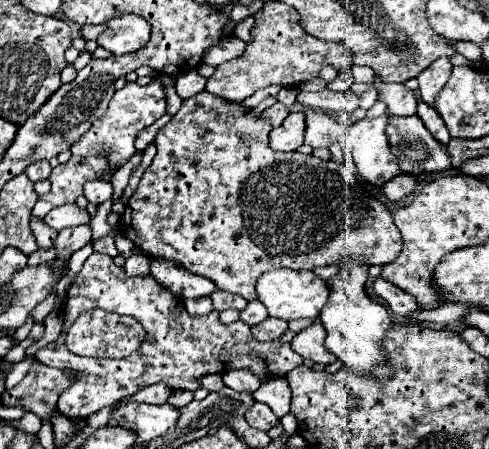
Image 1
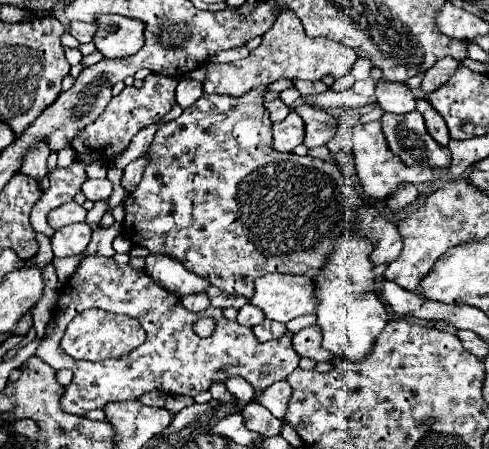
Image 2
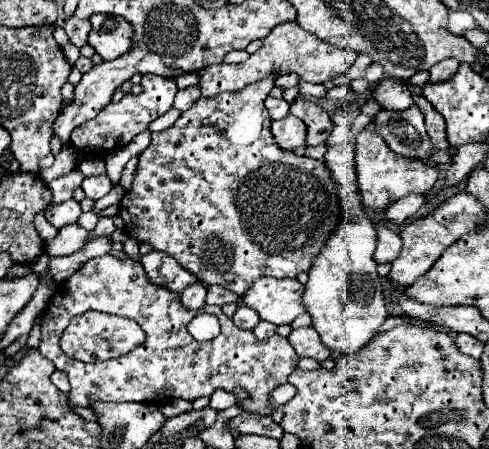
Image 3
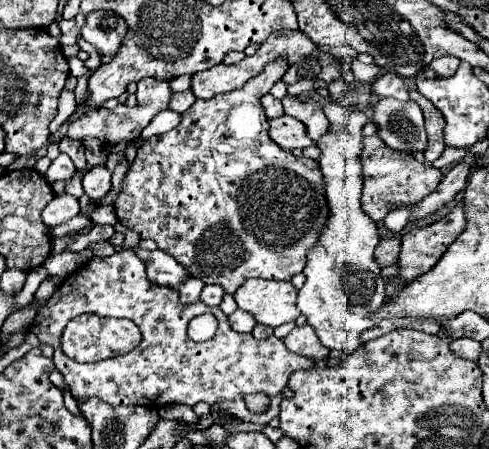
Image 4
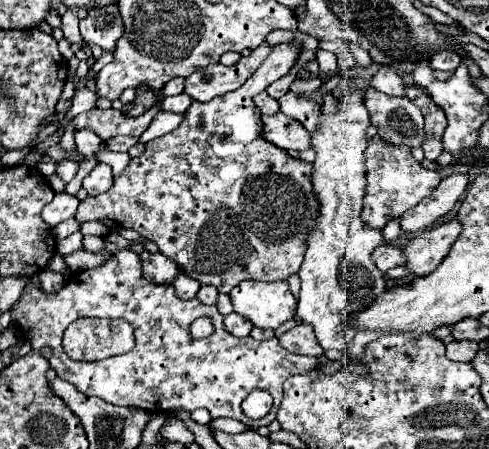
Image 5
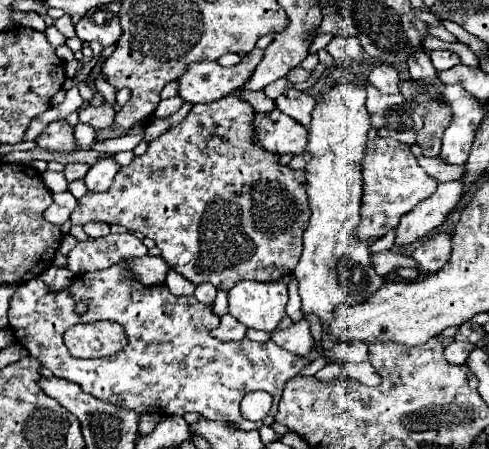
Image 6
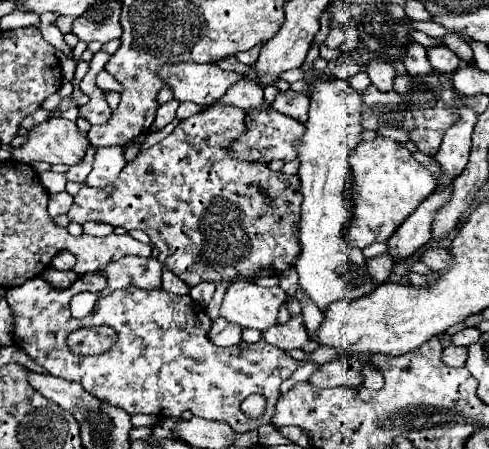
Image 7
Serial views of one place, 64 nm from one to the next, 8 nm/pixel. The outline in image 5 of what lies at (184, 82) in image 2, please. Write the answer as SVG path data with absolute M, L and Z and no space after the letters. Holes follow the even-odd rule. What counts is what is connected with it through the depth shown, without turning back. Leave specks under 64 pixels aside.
M186 92L178 94L178 96L168 96L164 98L164 110L172 110L172 112L186 112L186 108L192 104L192 98L186 96Z

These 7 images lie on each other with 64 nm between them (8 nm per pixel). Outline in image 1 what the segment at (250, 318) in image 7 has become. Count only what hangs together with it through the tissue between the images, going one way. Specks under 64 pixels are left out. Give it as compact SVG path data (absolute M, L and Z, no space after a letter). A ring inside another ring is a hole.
M278 268L266 272L264 276L260 276L256 284L256 292L258 292L258 300L266 304L270 316L282 318L286 322L300 320L300 318L318 318L320 310L324 308L330 296L330 288L326 280L316 276L312 270L292 270L292 268Z

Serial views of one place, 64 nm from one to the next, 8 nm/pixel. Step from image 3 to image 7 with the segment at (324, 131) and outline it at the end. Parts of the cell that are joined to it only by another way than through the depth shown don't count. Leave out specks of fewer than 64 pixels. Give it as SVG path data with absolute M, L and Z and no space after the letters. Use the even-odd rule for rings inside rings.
M286 90L286 92L280 92L276 96L276 100L272 102L272 108L306 124L308 122L308 106L310 106L310 98L306 94L300 94L300 92L294 92L294 90Z

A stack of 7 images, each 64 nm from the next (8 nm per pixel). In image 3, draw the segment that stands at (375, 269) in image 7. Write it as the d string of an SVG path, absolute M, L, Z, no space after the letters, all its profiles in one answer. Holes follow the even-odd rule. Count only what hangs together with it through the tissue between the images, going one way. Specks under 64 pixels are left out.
M378 224L376 226L376 236L378 236L378 246L376 246L376 252L374 252L374 260L378 264L392 262L400 254L400 248L402 248L400 234L390 230L384 224Z

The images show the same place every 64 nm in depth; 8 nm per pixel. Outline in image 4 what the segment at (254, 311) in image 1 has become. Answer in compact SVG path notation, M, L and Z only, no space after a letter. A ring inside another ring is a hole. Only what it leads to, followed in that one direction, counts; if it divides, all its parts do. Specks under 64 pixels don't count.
M240 308L228 320L230 320L232 328L236 328L236 332L252 332L252 328L256 326L256 320L248 312L244 312Z

